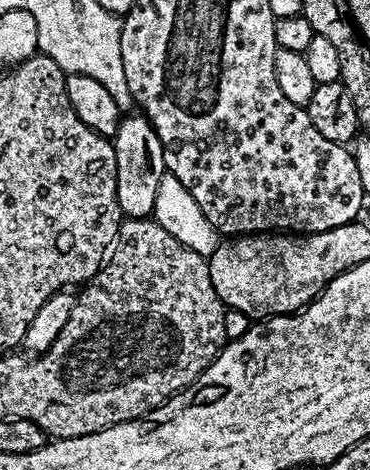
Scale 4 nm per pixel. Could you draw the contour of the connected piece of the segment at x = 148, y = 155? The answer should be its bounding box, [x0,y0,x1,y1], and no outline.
[112,116,167,218]

